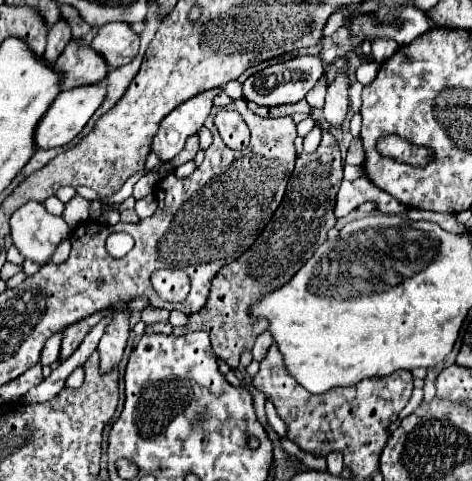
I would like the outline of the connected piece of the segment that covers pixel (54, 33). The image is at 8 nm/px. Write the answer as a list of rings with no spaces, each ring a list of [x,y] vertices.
[[[64,20],[56,22],[50,30],[48,30],[48,46],[44,52],[44,60],[52,60],[52,64],[56,62],[56,58],[60,56],[60,52],[64,50],[64,46],[70,42],[70,28]]]

